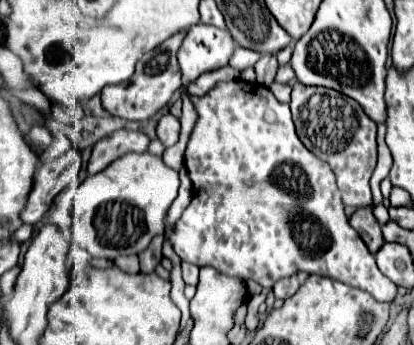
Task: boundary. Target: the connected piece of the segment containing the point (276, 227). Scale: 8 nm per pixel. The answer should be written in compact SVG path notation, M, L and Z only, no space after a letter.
M233 80L233 82L223 82L223 84L217 84L213 90L209 90L205 96L197 98L197 96L191 96L197 112L199 112L199 120L193 128L193 134L189 138L189 144L187 144L187 152L185 152L185 166L189 170L189 178L193 182L193 200L191 204L185 208L183 216L177 220L175 224L175 232L171 236L171 244L177 252L177 256L185 262L191 262L195 266L213 266L217 268L219 272L227 274L227 276L239 276L239 278L245 278L245 280L255 280L259 282L263 288L271 288L277 280L281 278L287 278L299 270L307 272L307 274L319 274L319 276L329 276L329 278L337 278L349 286L355 286L355 288L361 288L365 292L369 292L375 300L379 302L393 302L395 296L397 296L397 286L379 272L377 264L375 264L375 256L367 250L365 242L359 238L357 230L351 228L345 212L343 212L343 202L341 202L341 194L339 194L339 188L335 184L335 174L331 172L331 168L327 166L327 162L315 158L315 154L311 154L297 138L295 134L295 126L293 126L293 120L291 120L291 110L289 110L289 104L281 104L269 88L261 86L261 84L247 84L243 80Z

